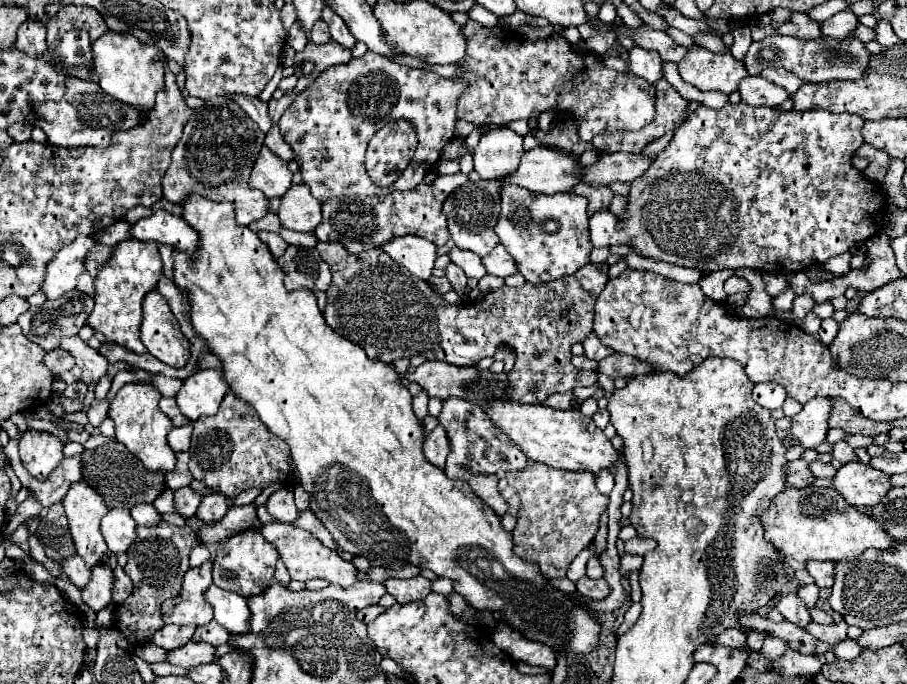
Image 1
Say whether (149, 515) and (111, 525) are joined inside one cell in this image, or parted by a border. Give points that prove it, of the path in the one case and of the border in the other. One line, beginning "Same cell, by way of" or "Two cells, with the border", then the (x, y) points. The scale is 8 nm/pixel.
Two cells, with the border (130, 510), (131, 517), (133, 517), (134, 522), (137, 523), (138, 526)

